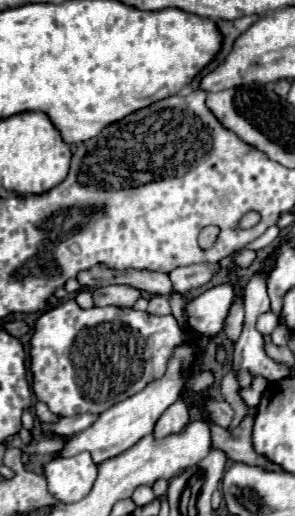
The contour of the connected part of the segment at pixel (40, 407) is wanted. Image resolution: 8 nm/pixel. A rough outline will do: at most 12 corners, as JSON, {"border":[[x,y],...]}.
{"border":[[36,403],[36,417],[44,423],[56,423],[54,415],[44,403]]}

